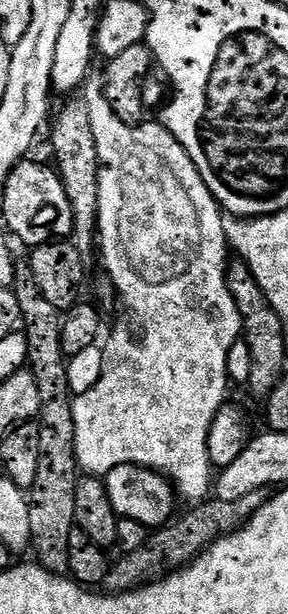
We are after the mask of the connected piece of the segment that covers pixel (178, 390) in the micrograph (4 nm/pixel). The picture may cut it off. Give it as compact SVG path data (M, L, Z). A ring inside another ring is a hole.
M90 76L88 80L84 82L83 99L87 103L87 111L91 115L91 128L95 131L95 143L99 147L99 163L101 164L101 170L99 171L99 211L97 212L97 232L99 234L99 254L105 259L105 267L109 271L109 281L111 284L117 288L117 293L121 296L121 301L123 304L129 308L129 313L131 316L137 320L137 325L141 328L141 338L136 341L131 334L125 329L117 329L113 333L113 338L110 339L109 345L104 346L105 358L103 359L103 375L99 375L99 383L95 383L95 387L91 387L91 391L86 393L78 393L73 397L73 414L75 415L75 451L77 452L77 463L78 466L86 474L92 475L98 479L104 478L106 473L111 472L115 465L142 465L145 469L154 469L156 473L161 474L163 477L169 478L170 482L175 486L175 493L178 498L181 497L185 501L193 501L189 503L201 503L210 496L211 493L211 482L215 477L215 469L213 460L209 457L209 436L211 435L211 423L215 419L215 415L221 409L221 406L226 404L227 397L225 397L225 392L231 388L231 380L228 373L228 353L239 345L239 342L243 337L243 330L241 328L241 316L239 315L239 307L235 307L235 299L231 295L229 290L229 274L227 272L231 264L231 250L229 248L229 241L225 238L225 232L223 231L223 210L220 205L217 204L215 198L213 198L213 192L207 187L207 183L203 183L203 179L199 175L199 171L195 167L195 163L187 155L187 151L184 147L179 144L178 141L170 135L168 129L160 123L154 123L154 125L149 125L150 123L142 123L140 125L128 125L123 123L119 119L119 115L115 115L115 111L111 107L111 103L105 97L105 83L100 76L93 77Z

